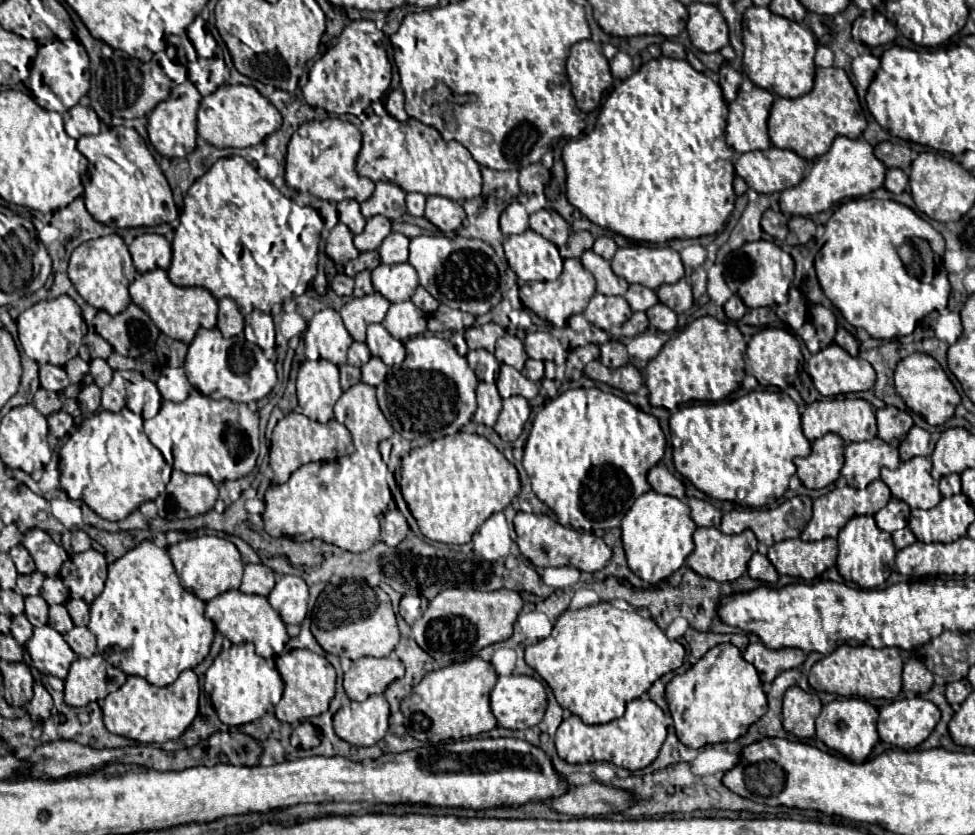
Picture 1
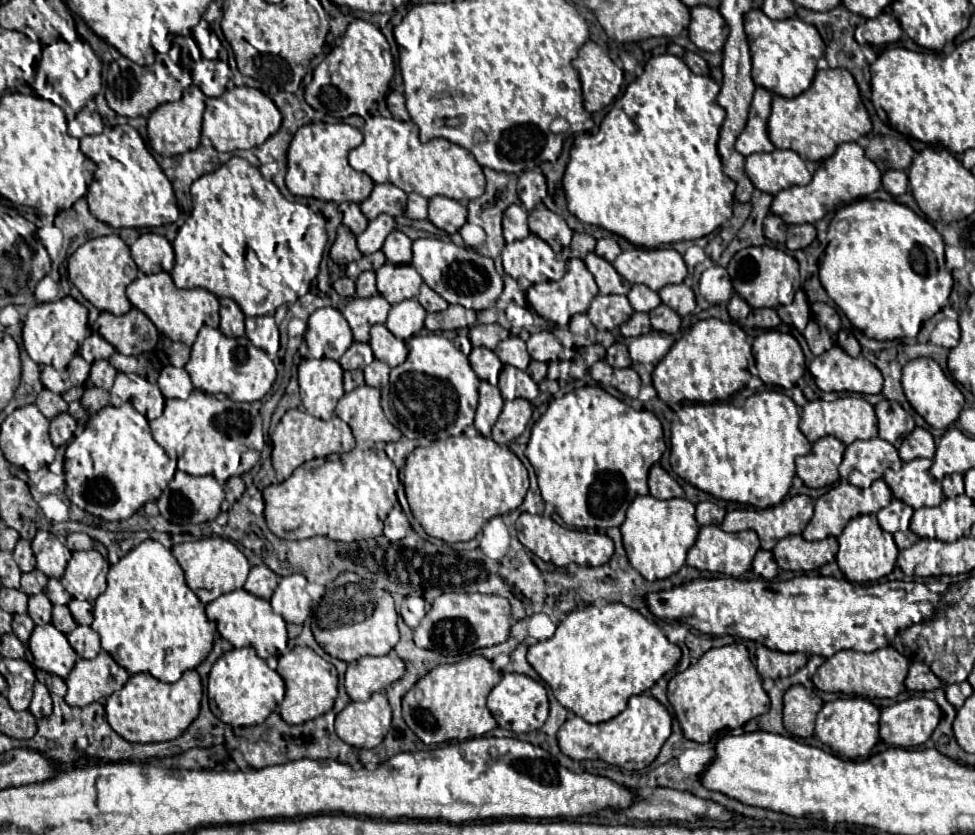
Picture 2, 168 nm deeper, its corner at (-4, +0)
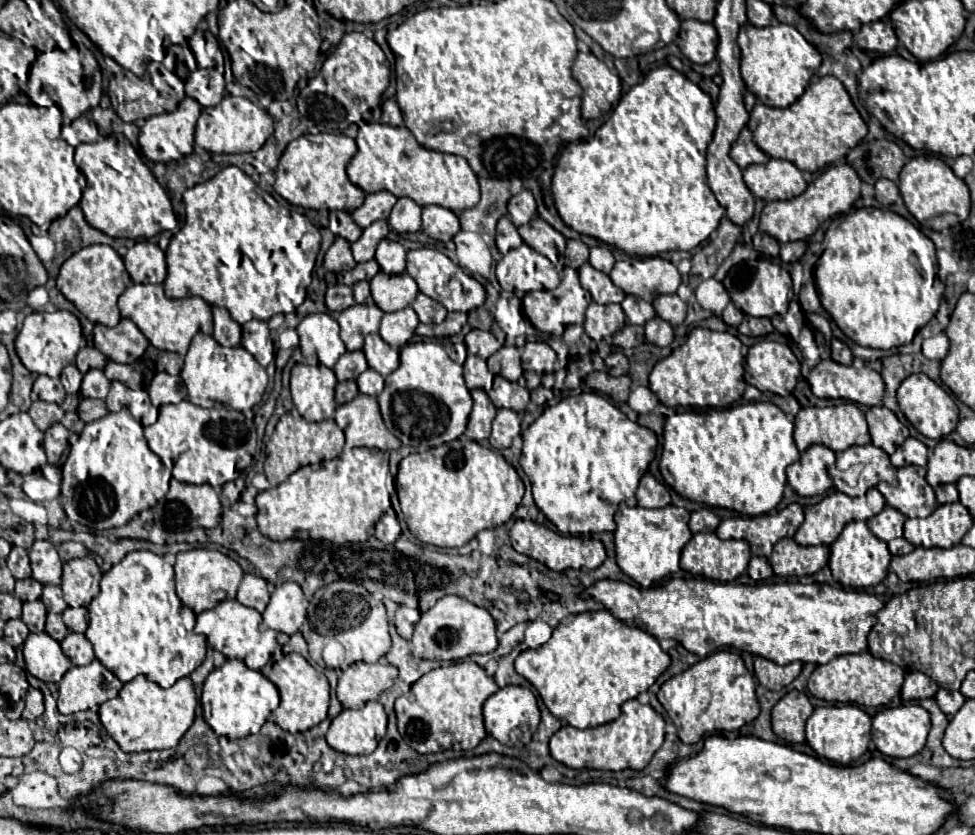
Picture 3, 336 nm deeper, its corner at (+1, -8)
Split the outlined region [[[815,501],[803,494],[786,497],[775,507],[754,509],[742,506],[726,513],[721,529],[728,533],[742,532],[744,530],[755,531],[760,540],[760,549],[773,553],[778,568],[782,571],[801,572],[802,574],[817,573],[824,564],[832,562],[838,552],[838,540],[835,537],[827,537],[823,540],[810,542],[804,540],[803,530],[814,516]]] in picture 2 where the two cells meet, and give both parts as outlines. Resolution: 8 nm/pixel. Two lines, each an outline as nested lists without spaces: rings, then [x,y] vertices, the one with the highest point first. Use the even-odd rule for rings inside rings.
[[[803,494],[786,497],[775,507],[754,509],[742,506],[740,509],[734,509],[726,513],[721,529],[728,533],[742,532],[744,530],[755,531],[760,540],[760,549],[771,551],[779,540],[791,535],[802,535],[803,530],[814,516],[815,501]]]
[[[803,535],[786,536],[770,551],[782,571],[817,573],[824,564],[832,562],[838,552],[838,540],[827,537],[810,542]]]

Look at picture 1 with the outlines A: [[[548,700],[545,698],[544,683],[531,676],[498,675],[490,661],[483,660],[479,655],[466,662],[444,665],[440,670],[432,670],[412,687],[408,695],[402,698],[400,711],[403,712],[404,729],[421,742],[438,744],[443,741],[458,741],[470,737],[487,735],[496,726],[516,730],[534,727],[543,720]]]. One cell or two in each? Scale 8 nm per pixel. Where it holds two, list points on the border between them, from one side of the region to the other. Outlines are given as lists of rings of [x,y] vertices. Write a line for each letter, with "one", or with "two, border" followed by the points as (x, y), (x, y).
A: two, border (498, 675), (489, 695), (490, 711), (498, 725)

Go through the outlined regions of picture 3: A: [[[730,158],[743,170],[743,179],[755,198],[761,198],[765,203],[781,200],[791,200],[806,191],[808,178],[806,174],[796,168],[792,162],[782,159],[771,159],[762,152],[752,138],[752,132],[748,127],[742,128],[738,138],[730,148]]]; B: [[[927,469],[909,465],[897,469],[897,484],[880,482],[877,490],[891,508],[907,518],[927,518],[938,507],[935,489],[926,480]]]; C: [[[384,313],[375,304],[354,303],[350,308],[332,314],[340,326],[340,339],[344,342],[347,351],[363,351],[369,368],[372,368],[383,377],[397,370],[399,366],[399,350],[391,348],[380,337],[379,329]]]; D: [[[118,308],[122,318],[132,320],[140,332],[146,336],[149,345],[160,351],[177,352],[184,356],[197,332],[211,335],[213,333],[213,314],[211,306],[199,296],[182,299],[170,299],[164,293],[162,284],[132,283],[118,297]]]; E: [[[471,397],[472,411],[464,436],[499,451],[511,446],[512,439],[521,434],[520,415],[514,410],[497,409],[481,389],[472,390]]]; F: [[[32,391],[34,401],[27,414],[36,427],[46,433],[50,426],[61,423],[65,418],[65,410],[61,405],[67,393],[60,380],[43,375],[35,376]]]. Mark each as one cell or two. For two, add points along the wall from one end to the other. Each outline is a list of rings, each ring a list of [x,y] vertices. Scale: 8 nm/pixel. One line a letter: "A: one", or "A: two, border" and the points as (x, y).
A: two, border (770, 158), (765, 163), (752, 163), (743, 170)
B: one
C: two, border (378, 333), (368, 333), (363, 338), (363, 350)
D: one
E: two, border (497, 409), (490, 425), (490, 433), (487, 438), (488, 443)
F: two, border (34, 399), (39, 398), (60, 405)

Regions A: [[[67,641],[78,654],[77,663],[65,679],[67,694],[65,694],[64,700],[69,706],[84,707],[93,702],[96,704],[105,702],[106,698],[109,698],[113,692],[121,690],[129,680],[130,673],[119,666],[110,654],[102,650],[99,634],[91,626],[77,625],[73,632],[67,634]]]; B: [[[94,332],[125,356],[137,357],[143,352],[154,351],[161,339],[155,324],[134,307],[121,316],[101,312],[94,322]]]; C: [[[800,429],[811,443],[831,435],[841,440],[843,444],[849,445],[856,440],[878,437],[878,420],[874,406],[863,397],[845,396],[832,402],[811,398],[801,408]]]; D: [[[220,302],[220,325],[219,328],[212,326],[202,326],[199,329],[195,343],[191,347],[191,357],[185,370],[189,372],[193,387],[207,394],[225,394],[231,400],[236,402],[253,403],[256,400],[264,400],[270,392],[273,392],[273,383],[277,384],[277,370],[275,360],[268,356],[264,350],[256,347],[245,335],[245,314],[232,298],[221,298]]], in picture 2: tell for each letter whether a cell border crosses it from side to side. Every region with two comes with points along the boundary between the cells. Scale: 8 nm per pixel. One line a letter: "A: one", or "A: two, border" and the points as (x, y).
A: two, border (101, 648), (95, 657), (78, 657)
B: one
C: one
D: two, border (217, 329), (231, 337), (244, 335)

